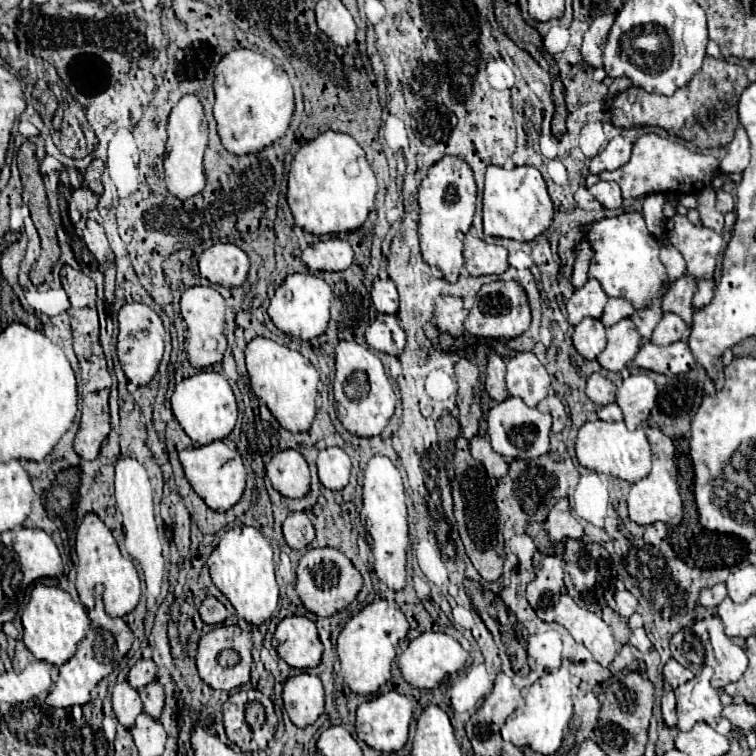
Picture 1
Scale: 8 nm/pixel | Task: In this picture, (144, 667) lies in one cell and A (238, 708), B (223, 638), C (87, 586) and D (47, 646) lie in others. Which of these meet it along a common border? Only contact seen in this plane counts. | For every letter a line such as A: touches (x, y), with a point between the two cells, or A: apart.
A: apart
B: apart
C: apart
D: apart

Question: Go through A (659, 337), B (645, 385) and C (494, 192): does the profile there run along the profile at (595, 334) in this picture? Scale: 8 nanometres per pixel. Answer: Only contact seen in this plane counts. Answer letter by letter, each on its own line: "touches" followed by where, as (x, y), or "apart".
A: apart
B: apart
C: apart

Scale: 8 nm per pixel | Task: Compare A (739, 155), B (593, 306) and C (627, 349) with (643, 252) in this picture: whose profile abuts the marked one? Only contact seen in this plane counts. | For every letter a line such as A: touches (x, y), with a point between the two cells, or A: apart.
A: apart
B: touches (600, 284)
C: touches (637, 328)

